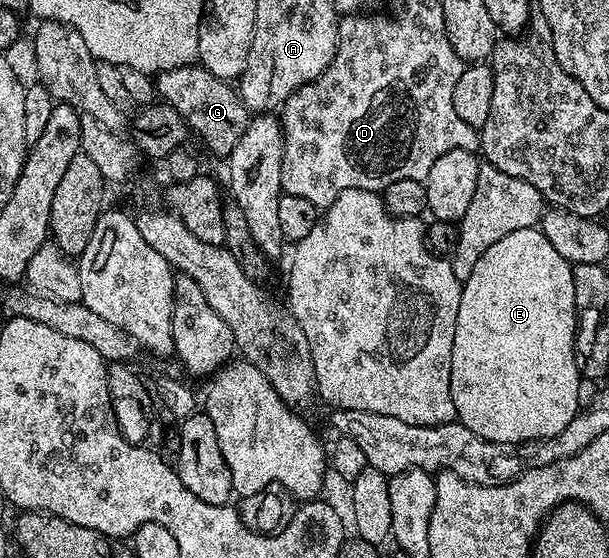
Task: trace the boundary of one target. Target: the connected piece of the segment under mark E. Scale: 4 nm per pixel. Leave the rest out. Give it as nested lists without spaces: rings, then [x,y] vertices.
[[[539,227],[526,230],[514,230],[506,238],[498,238],[486,254],[478,258],[478,266],[470,270],[470,278],[462,281],[460,301],[458,302],[458,322],[454,326],[454,346],[452,347],[452,365],[450,366],[450,394],[454,398],[456,420],[465,424],[474,434],[499,444],[524,444],[528,440],[554,438],[581,411],[580,384],[582,377],[576,365],[576,303],[574,302],[573,265],[568,263],[540,231]]]

